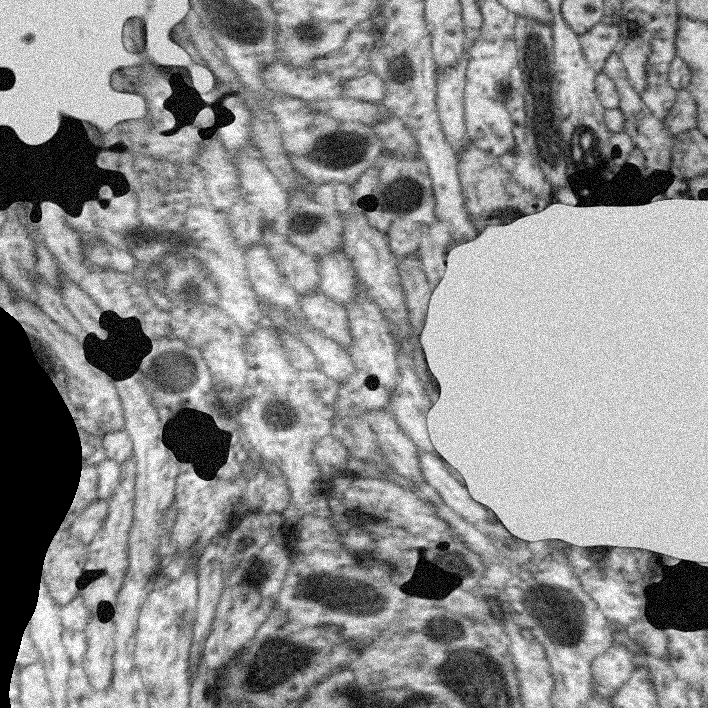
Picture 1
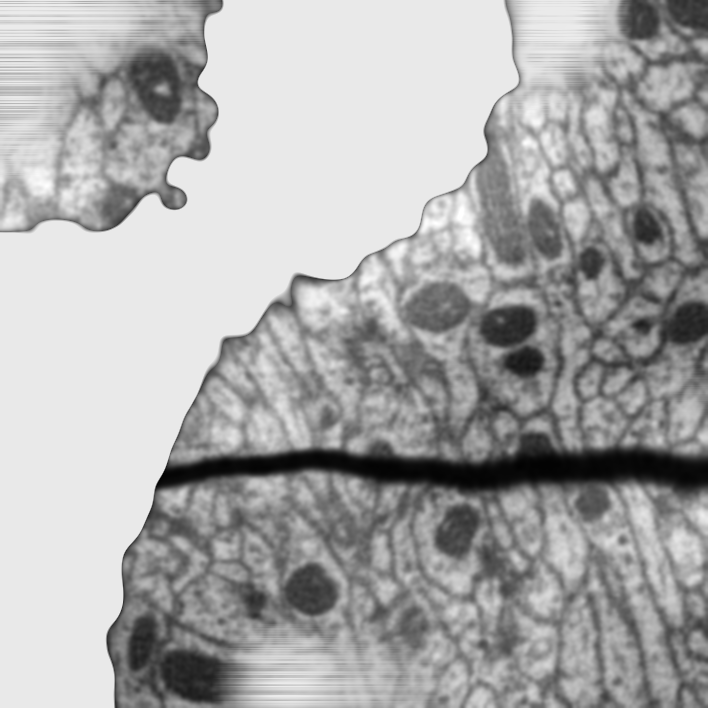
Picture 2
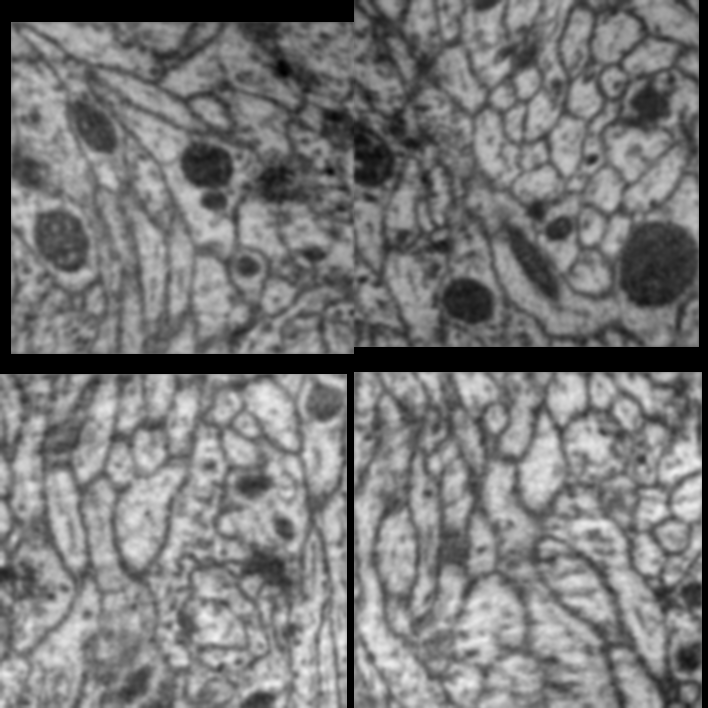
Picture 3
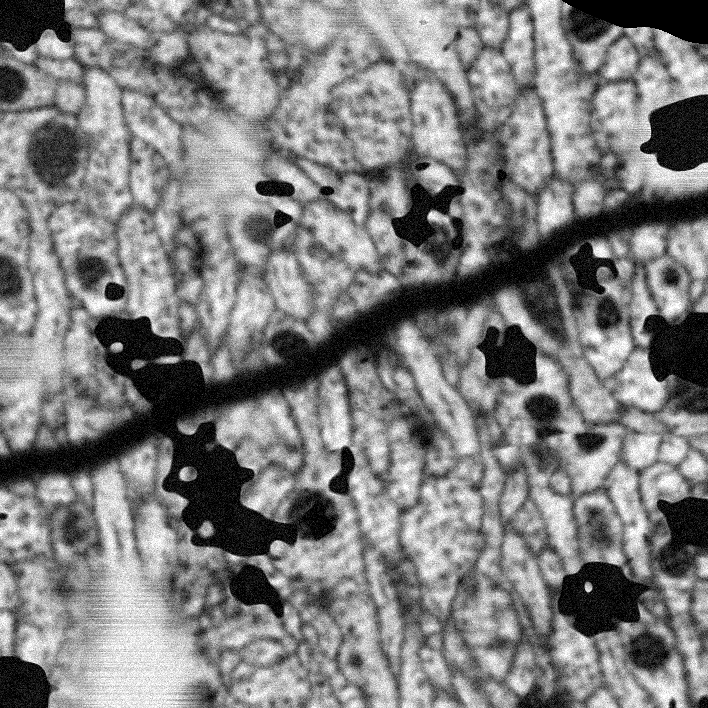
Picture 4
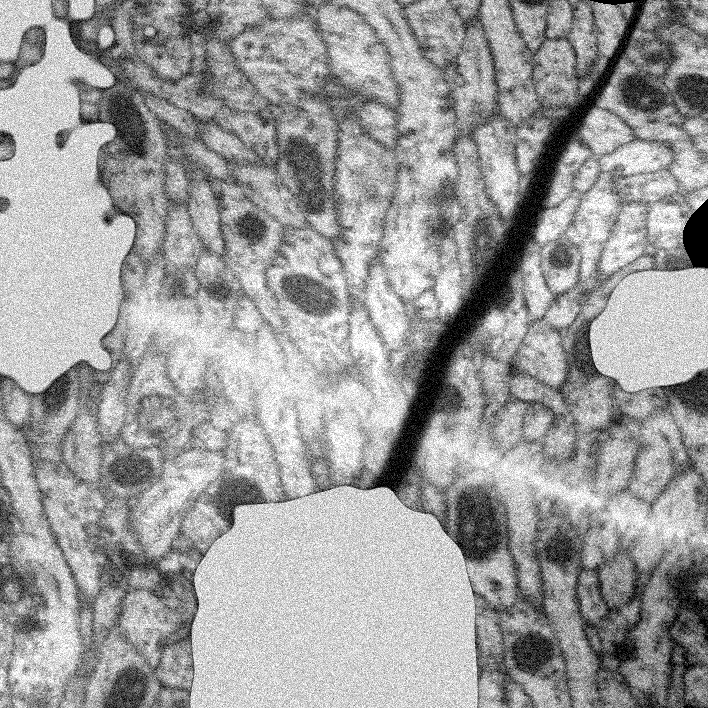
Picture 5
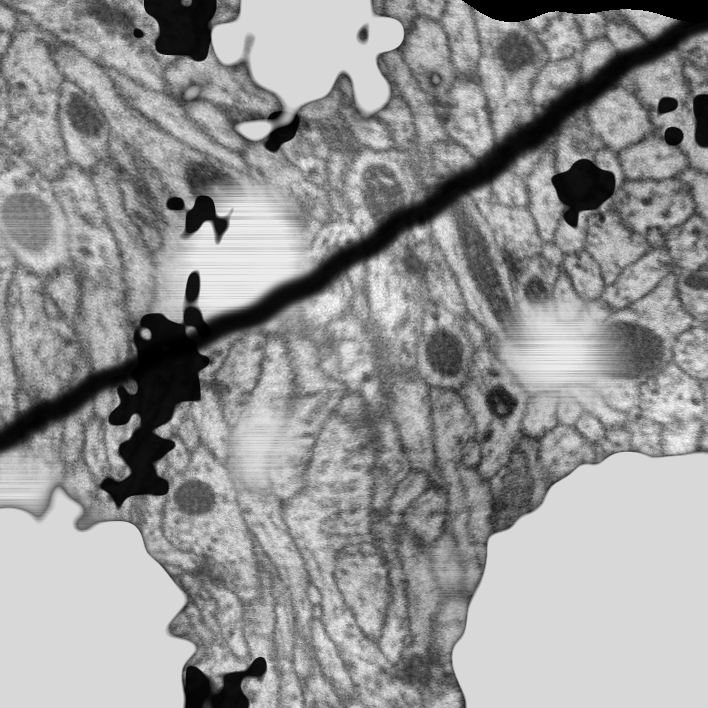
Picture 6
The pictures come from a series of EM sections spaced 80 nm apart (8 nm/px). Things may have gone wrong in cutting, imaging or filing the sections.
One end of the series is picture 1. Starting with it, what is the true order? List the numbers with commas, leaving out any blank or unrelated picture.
1, 2, 5, 4, 6, 3

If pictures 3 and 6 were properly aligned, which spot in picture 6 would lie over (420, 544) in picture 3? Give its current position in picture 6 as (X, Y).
(386, 573)

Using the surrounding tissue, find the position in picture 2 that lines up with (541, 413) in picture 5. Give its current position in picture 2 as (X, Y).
(619, 378)

